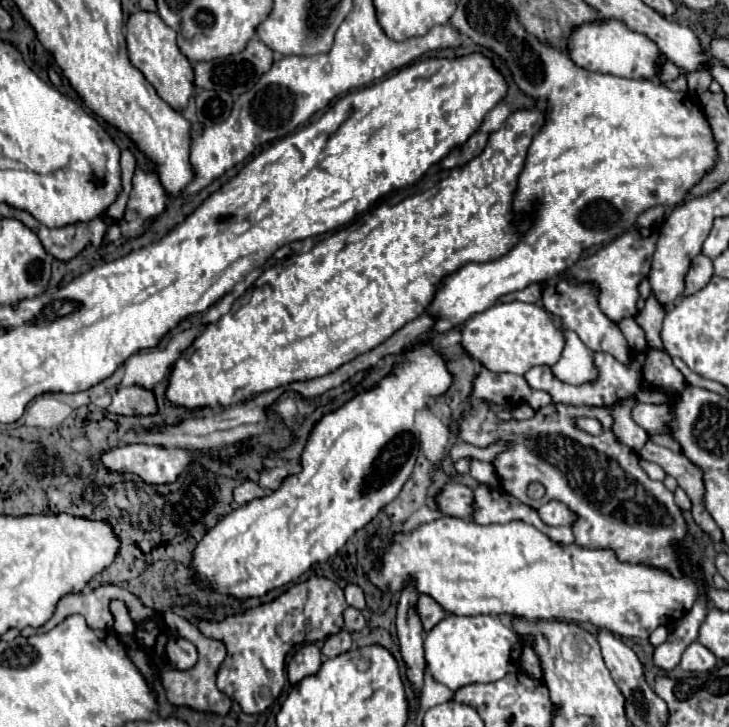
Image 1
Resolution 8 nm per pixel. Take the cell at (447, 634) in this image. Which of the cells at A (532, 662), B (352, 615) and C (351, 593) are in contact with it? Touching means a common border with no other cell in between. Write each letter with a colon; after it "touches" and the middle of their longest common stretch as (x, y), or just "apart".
A: touches (520, 655)
B: apart
C: apart

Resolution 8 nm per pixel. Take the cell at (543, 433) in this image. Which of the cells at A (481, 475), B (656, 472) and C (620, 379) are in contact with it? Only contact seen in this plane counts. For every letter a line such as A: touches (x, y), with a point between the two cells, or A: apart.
A: touches (496, 473)
B: touches (645, 472)
C: touches (579, 405)

